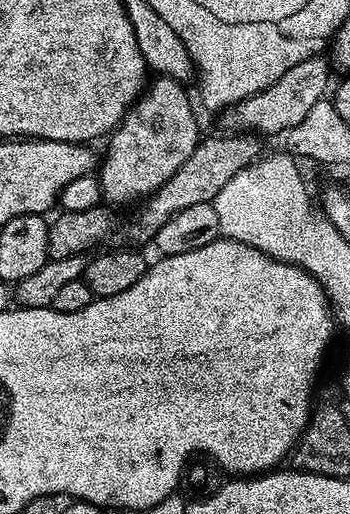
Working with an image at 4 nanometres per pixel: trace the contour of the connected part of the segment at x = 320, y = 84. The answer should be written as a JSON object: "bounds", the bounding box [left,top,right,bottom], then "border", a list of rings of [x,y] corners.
{"bounds":[226,54,333,136],"border":[[[318,54],[312,59],[301,61],[301,65],[293,65],[289,73],[285,73],[269,89],[265,89],[256,95],[250,95],[247,99],[242,99],[226,112],[227,119],[232,123],[232,128],[243,133],[258,133],[260,136],[279,135],[291,131],[293,125],[299,124],[309,109],[317,105],[328,94],[327,74],[332,74],[333,67],[330,62],[323,60],[324,56]]]}

